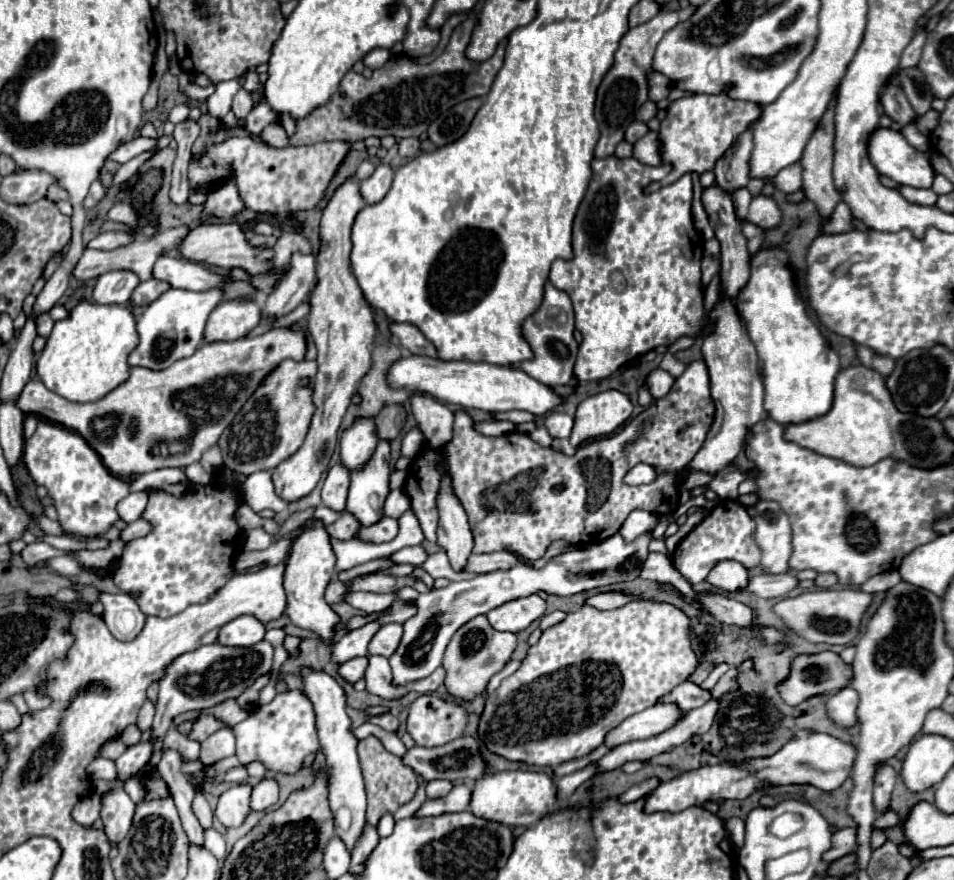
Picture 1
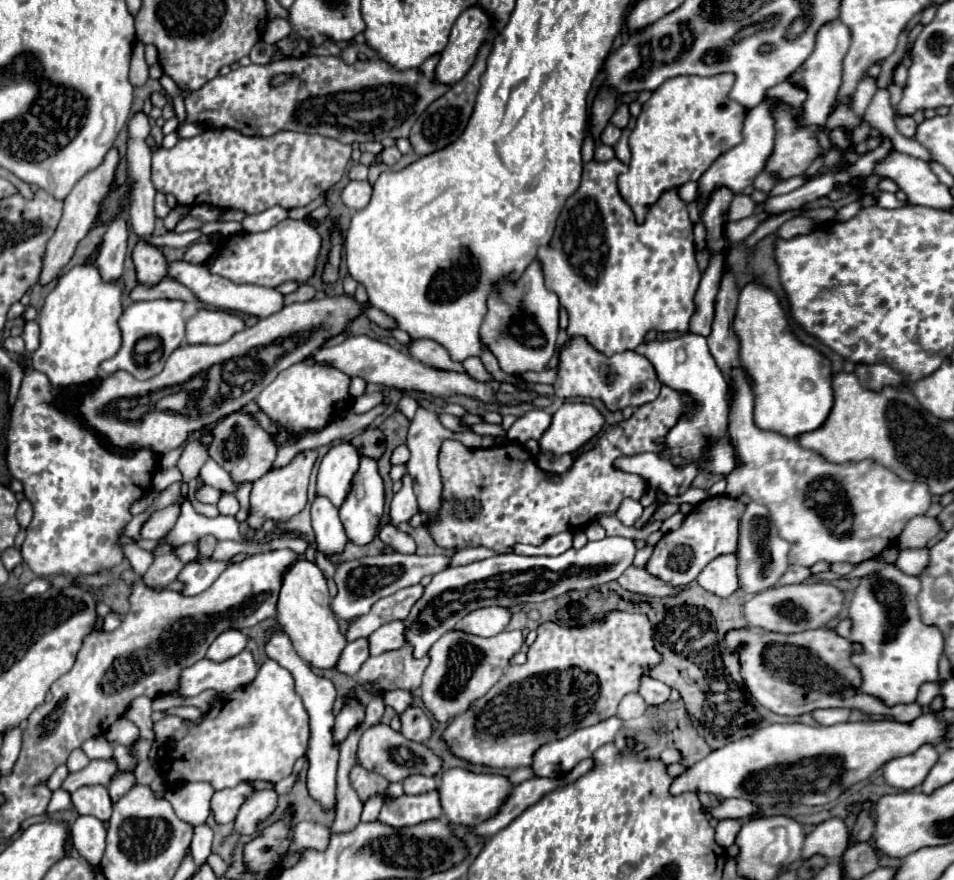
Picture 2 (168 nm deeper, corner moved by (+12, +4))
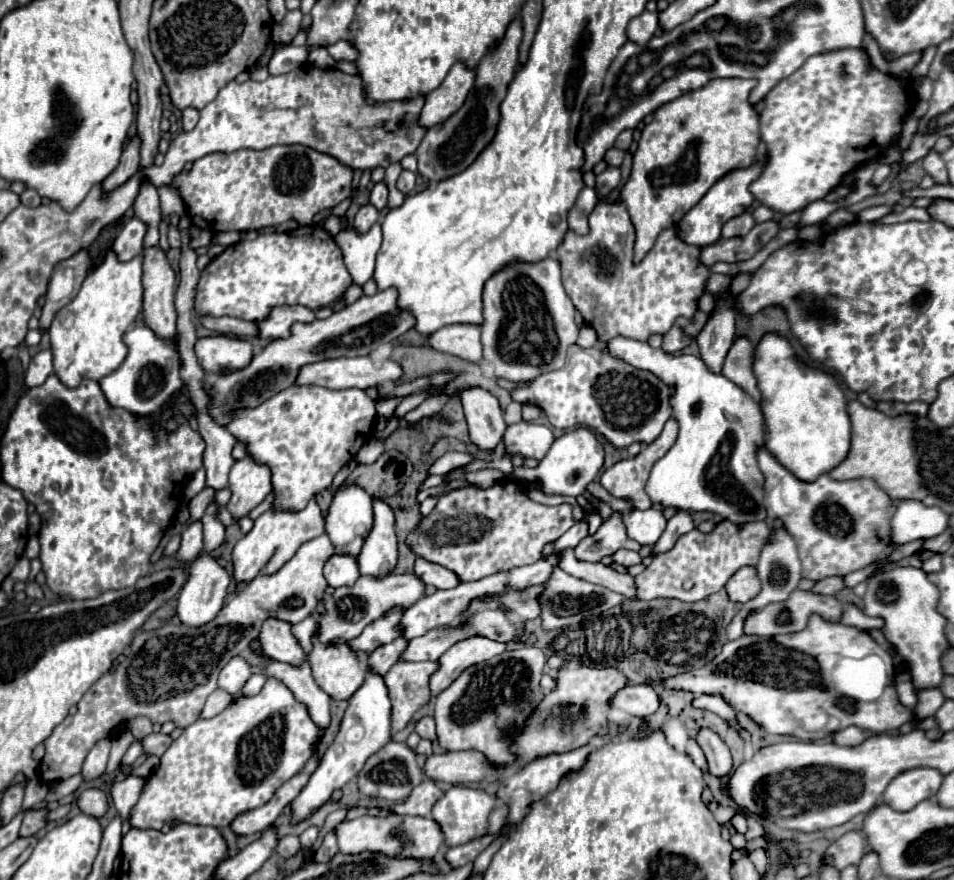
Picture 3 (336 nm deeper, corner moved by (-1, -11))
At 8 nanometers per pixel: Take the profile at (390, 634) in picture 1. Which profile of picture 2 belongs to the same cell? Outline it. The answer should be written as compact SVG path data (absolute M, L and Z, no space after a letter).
M390 621L386 625L382 625L380 629L376 629L370 637L370 655L382 655L386 651L392 649L400 649L404 647L404 623L402 621Z

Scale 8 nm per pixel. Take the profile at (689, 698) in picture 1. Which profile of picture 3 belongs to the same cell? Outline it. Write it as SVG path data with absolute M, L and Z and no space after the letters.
M633 684L633 686L621 688L609 700L609 704L611 704L611 708L621 708L635 716L649 716L659 708L659 696L649 686Z

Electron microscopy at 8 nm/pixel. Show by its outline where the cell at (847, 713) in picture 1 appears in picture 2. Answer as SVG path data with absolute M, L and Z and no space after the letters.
M830 707L830 709L816 709L812 711L812 717L816 719L818 725L838 725L838 723L844 723L848 721L850 717L850 709L844 709L844 707Z

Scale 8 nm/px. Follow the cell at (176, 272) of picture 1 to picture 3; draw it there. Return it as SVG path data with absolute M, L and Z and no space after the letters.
M285 306L285 308L273 308L273 312L269 314L269 320L263 320L257 326L261 328L261 338L277 340L277 338L291 336L291 326L295 322L309 324L313 320L315 320L313 310L301 308L301 306Z

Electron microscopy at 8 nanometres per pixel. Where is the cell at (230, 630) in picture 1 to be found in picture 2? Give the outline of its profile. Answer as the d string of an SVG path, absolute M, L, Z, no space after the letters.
M228 629L214 639L214 643L208 647L206 657L212 661L224 661L224 659L240 653L246 647L246 643L248 643L248 637L242 631Z

